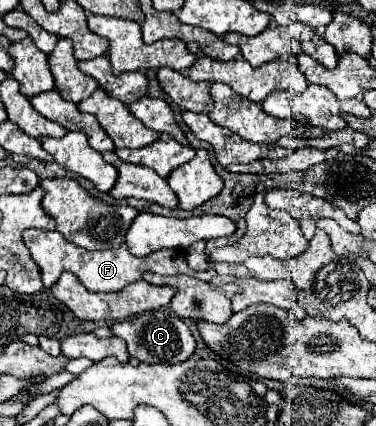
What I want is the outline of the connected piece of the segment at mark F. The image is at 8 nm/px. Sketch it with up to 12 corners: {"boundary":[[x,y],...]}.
{"boundary":[[45,230],[23,242],[51,288],[63,270],[91,292],[119,292],[143,272],[195,272],[181,250],[131,256],[127,244],[85,250]]}

